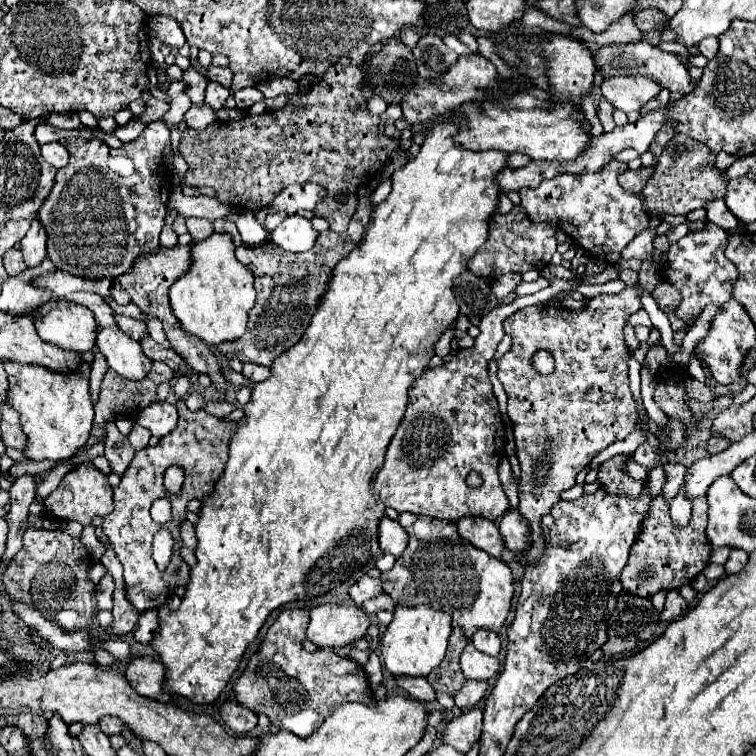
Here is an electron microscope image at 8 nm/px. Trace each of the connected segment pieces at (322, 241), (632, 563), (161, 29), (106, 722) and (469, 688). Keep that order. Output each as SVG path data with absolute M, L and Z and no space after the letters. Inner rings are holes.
M359 198L357 212L351 218L351 224L345 232L337 234L333 230L323 230L317 236L317 244L303 254L285 252L273 242L259 244L257 248L249 248L241 244L235 254L241 258L243 264L247 264L255 274L255 290L257 290L257 302L249 312L249 324L243 338L219 344L217 350L227 358L239 358L241 362L255 362L263 366L271 366L271 360L289 350L293 344L299 342L303 332L309 326L311 316L315 314L317 300L325 292L327 280L335 268L335 264L345 258L357 244L361 242L365 228L369 224L371 206L369 198Z
M659 494L651 502L649 510L649 522L639 534L639 542L633 544L629 562L621 572L621 584L627 592L633 592L637 596L653 596L659 590L671 590L679 588L683 584L689 584L709 562L711 544L705 536L707 526L707 500L697 498L693 500L693 516L691 522L685 528L675 528L669 518L669 504Z
M153 16L149 18L149 28L157 32L157 36L169 44L171 48L181 48L185 44L185 36L181 32L181 26L177 20L167 18L167 16Z
M103 716L103 718L101 718L101 722L99 722L99 728L101 728L107 736L111 736L111 734L121 734L123 724L121 724L121 720L119 720L119 718Z
M467 680L463 684L463 690L457 692L457 696L455 696L455 706L463 708L463 710L477 706L483 700L487 688L489 688L489 682L485 682L485 680L475 680L475 682Z

